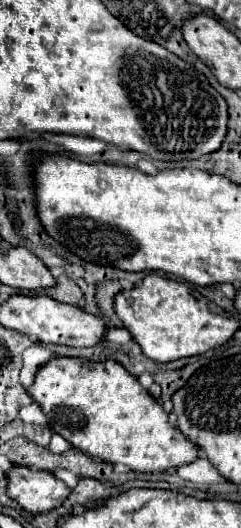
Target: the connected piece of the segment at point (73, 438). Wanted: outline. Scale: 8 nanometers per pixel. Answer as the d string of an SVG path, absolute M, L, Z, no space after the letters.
M51 358L49 364L37 370L35 382L27 388L27 392L43 408L53 432L61 434L77 450L103 462L125 464L135 472L165 472L191 464L199 458L199 448L169 422L169 414L161 408L161 404L115 360L91 362L85 358Z

